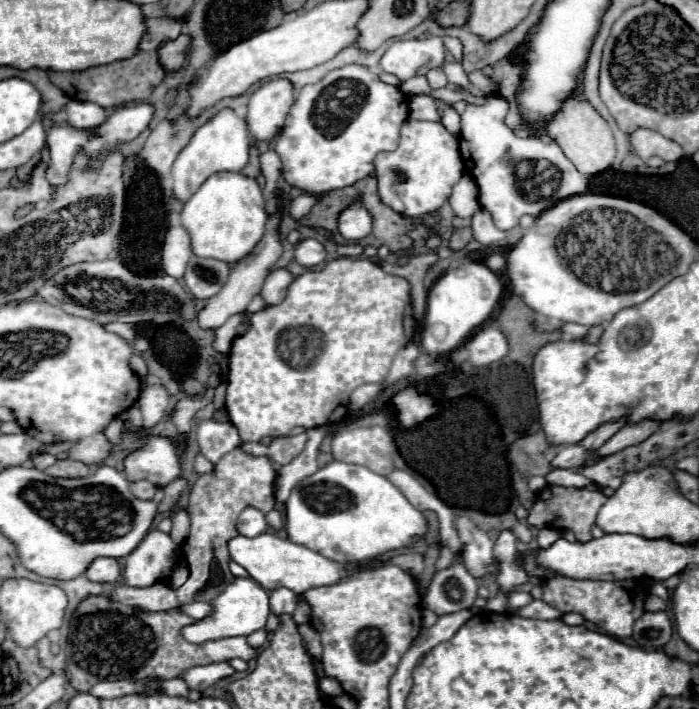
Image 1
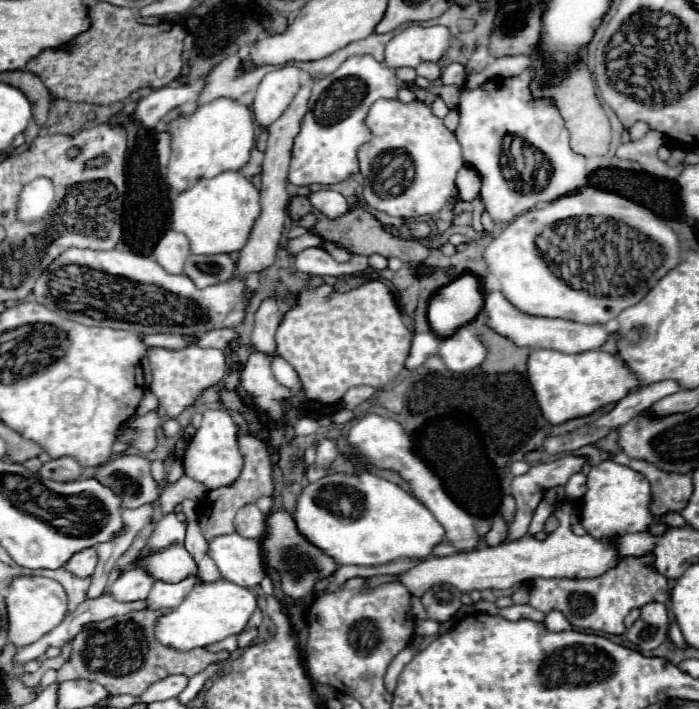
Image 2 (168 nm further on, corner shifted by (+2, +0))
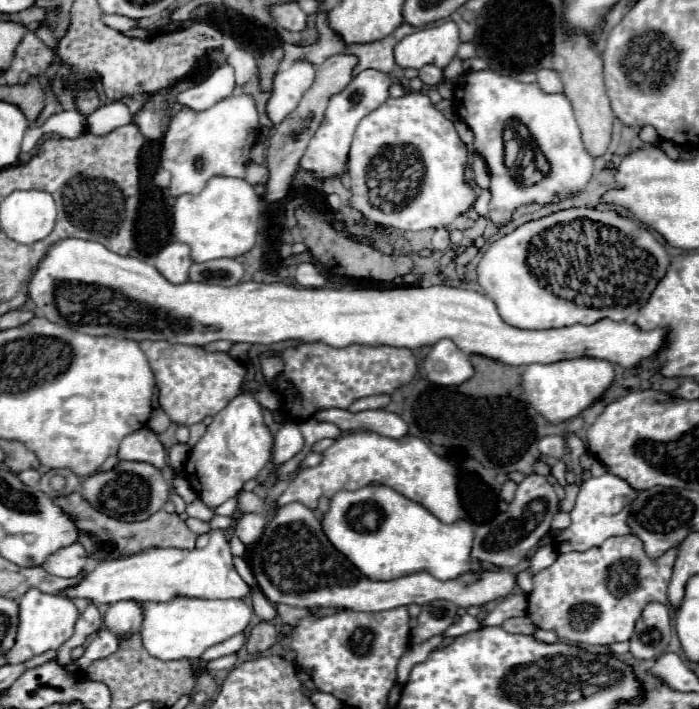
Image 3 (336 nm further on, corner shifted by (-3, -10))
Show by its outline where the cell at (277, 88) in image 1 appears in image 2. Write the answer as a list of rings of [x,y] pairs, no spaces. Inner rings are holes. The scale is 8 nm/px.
[[[284,65],[266,73],[256,89],[252,105],[252,111],[260,125],[268,127],[272,121],[276,121],[276,117],[280,117],[280,113],[284,113],[296,95],[296,89],[300,87],[300,75],[302,71],[294,65]]]

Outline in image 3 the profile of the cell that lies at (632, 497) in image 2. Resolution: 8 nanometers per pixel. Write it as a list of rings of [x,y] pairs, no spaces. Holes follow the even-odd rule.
[[[605,473],[601,477],[589,477],[579,489],[575,509],[569,513],[571,527],[555,533],[559,553],[587,551],[591,547],[599,547],[609,537],[629,535],[631,527],[627,525],[627,517],[631,513],[631,503],[637,499],[637,495],[639,495],[637,489],[633,489],[627,481],[623,481],[613,473]]]

